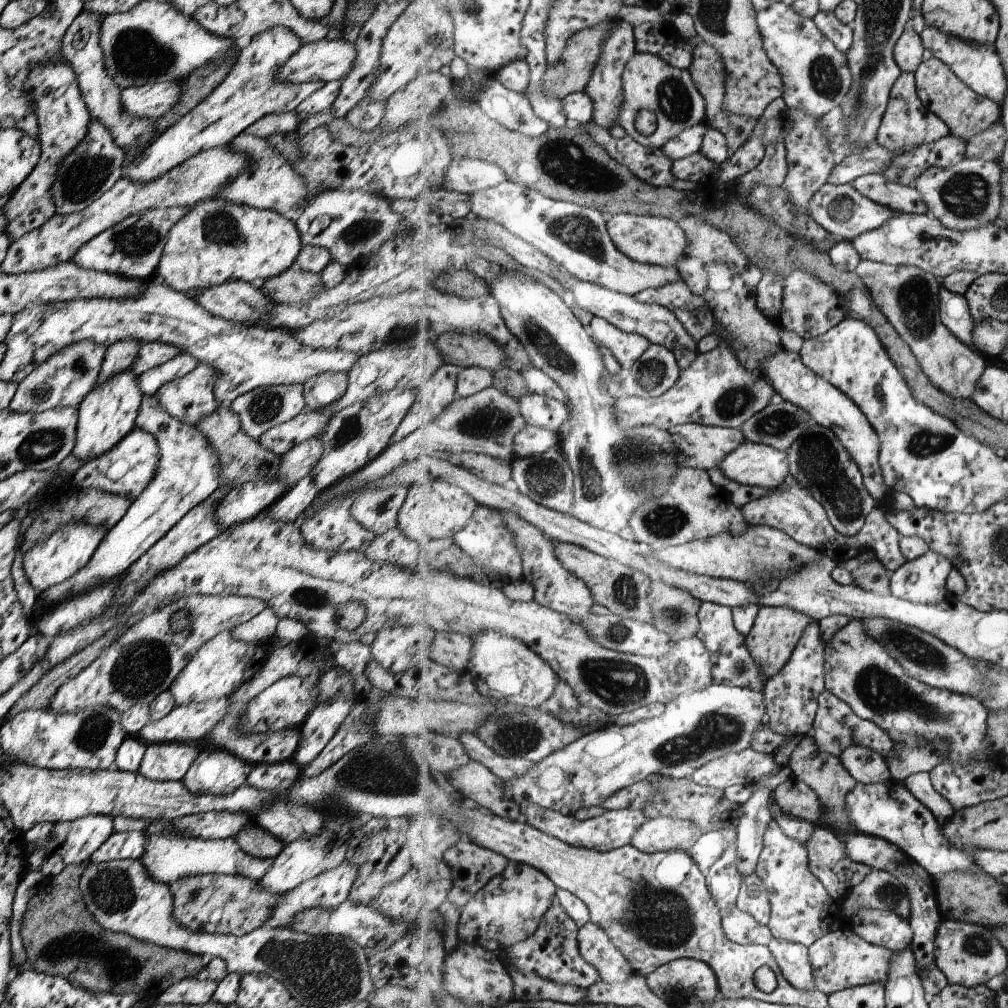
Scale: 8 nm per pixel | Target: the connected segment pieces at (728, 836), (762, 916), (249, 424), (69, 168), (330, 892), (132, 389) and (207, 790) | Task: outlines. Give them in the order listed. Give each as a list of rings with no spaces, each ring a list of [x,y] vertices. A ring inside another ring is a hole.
[[[725,827],[718,831],[709,831],[709,834],[702,836],[696,843],[691,856],[695,858],[697,866],[707,875],[711,866],[722,857],[729,844],[737,840],[738,832],[736,829]]]
[[[757,872],[744,877],[737,904],[741,909],[752,914],[762,925],[768,926],[770,923],[772,906],[768,890]]]
[[[273,385],[257,387],[246,393],[236,396],[230,403],[229,408],[238,416],[240,429],[253,440],[266,430],[288,421],[296,414],[305,410],[302,385]]]
[[[90,118],[87,133],[84,134],[82,141],[59,163],[54,176],[54,184],[49,189],[55,205],[55,213],[66,215],[88,207],[123,176],[124,160],[125,151],[116,146],[107,129]]]
[[[349,862],[339,863],[339,866],[332,868],[328,871],[323,871],[317,876],[310,878],[309,880],[303,881],[301,884],[295,886],[290,891],[283,894],[284,898],[275,905],[271,916],[266,920],[263,926],[271,928],[285,928],[286,924],[291,920],[291,917],[303,909],[311,907],[323,907],[326,909],[335,908],[338,904],[341,904],[345,899],[348,898],[348,894],[355,880],[358,876],[358,866],[350,864]]]
[[[128,369],[108,378],[103,384],[95,386],[77,406],[75,436],[70,455],[83,466],[111,450],[135,428],[134,420],[141,397],[136,377]]]
[[[221,748],[213,752],[200,751],[179,782],[195,796],[226,795],[245,782],[251,767]]]

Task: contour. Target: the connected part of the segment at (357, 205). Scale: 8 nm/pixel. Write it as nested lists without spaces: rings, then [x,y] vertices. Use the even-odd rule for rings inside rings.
[[[366,188],[352,191],[333,189],[317,193],[316,197],[306,204],[294,225],[298,230],[302,248],[305,245],[324,248],[330,254],[331,261],[343,265],[346,269],[353,265],[353,262],[359,257],[367,257],[371,253],[376,253],[385,241],[399,235],[407,226],[405,222],[402,224],[402,216],[397,214],[394,210],[391,210],[390,200],[379,194],[371,194]],[[314,218],[331,218],[331,221],[321,232],[311,235],[307,231],[309,223]]]

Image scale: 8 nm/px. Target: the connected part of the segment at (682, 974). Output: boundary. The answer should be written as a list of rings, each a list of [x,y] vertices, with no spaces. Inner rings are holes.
[[[689,957],[661,965],[647,977],[653,992],[666,1001],[672,993],[679,993],[694,1005],[721,994],[715,971],[706,962]]]

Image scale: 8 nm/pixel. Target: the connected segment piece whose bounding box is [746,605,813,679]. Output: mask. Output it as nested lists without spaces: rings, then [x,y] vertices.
[[[762,605],[760,607],[754,628],[746,636],[746,643],[754,659],[763,667],[767,678],[775,676],[790,661],[791,655],[798,648],[798,642],[802,640],[812,620],[803,611],[788,606]]]

